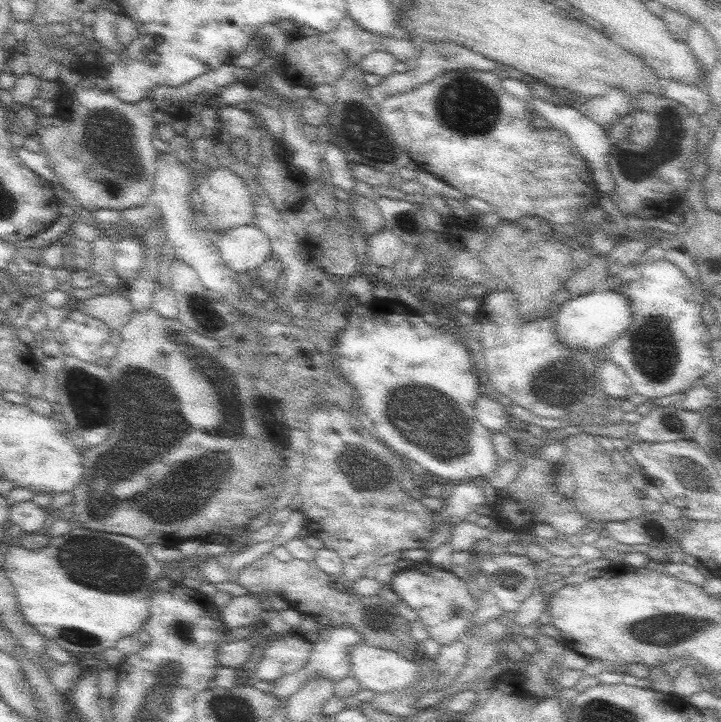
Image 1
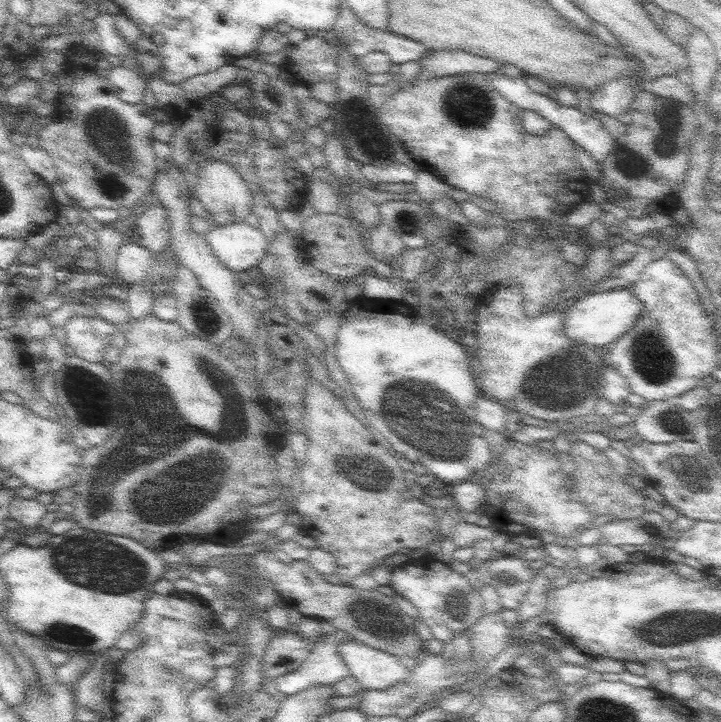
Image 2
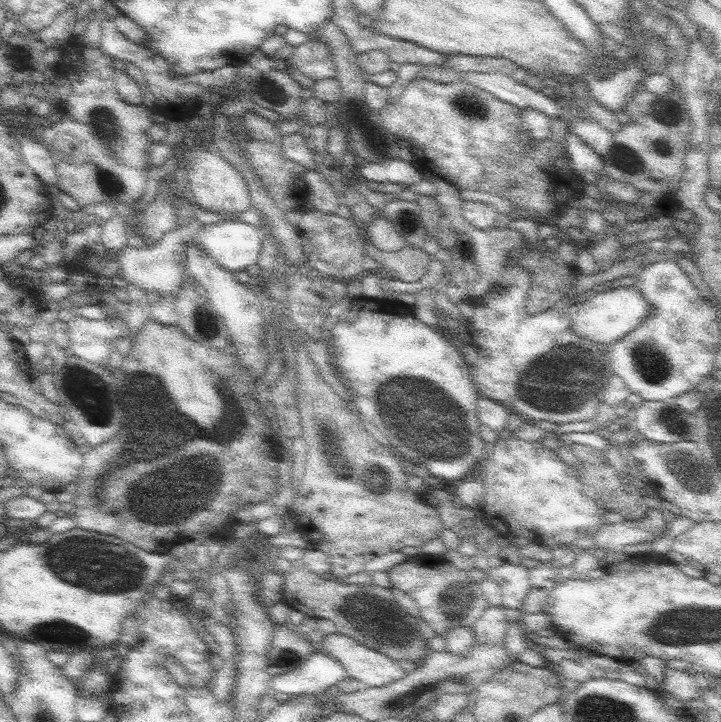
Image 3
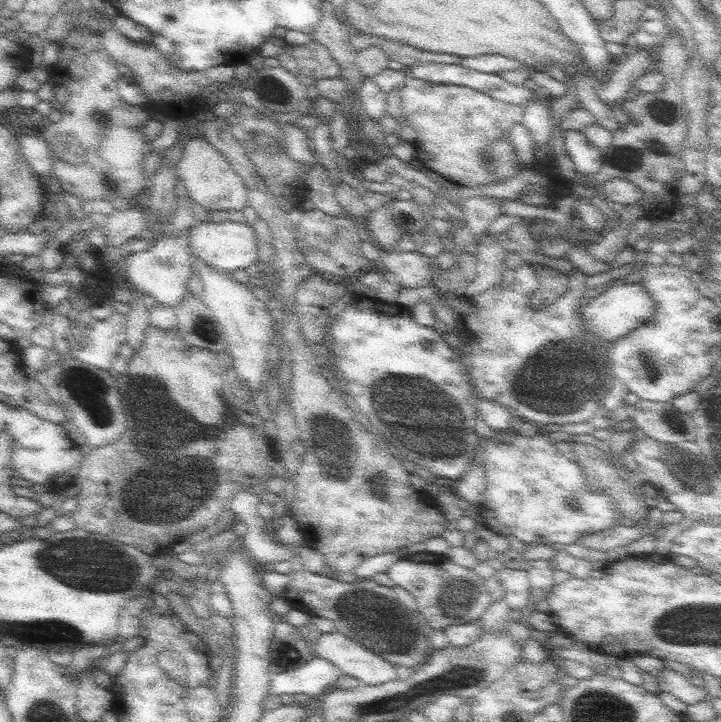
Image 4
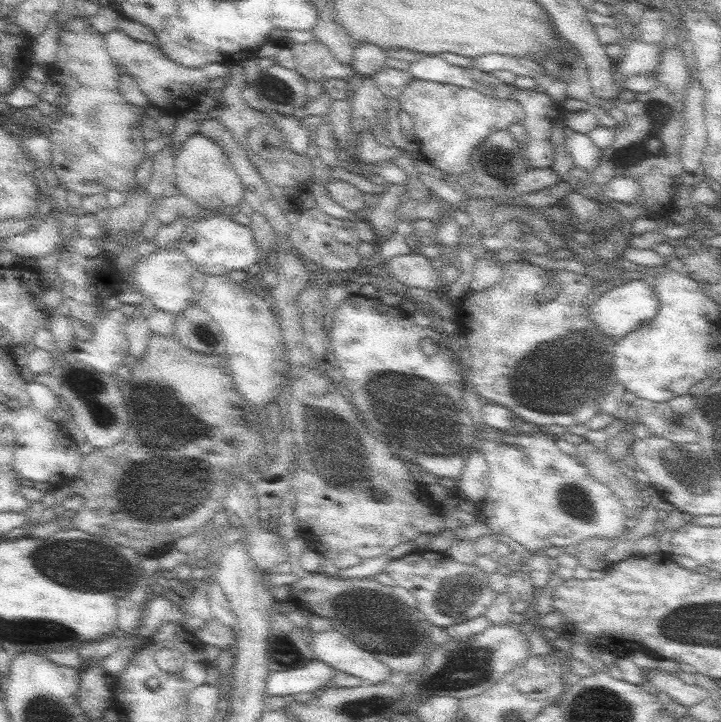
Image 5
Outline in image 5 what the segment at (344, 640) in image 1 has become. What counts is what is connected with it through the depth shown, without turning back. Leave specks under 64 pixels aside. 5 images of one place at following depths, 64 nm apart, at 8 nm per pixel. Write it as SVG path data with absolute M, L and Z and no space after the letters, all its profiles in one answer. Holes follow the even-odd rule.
M319 660L307 662L303 668L293 668L293 670L279 670L279 672L269 672L265 680L265 698L291 698L299 692L321 692L325 686L331 684L333 670Z

